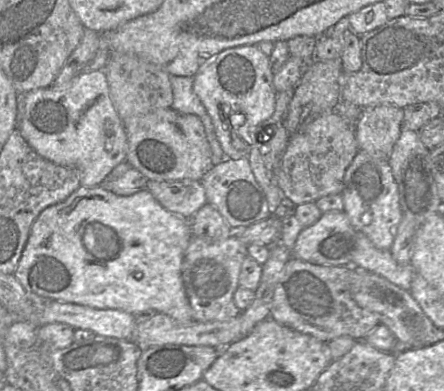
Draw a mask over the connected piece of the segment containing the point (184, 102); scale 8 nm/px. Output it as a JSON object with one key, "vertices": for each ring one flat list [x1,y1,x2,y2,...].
{"vertices":[[171,75,169,80,173,91,171,109,183,114,193,114,201,120,210,146,213,167,221,164,226,158,216,138,212,120,193,90,193,78]]}

